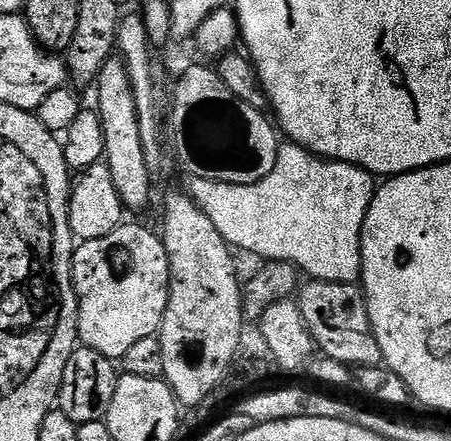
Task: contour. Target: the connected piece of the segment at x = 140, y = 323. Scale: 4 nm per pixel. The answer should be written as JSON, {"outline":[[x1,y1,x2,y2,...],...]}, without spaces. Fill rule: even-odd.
{"outline":[[126,221,115,231,108,233,108,237,100,237,87,243,79,242,74,253,74,292,78,298,78,337,81,346,91,347,96,349,96,353,100,353,104,357,120,361,124,357,124,353,128,353,130,346,144,341,144,337,157,335,162,330,164,313,168,309,168,297,170,296,170,258,164,249,161,238,155,232,153,235,148,228,141,227,138,223]]}

